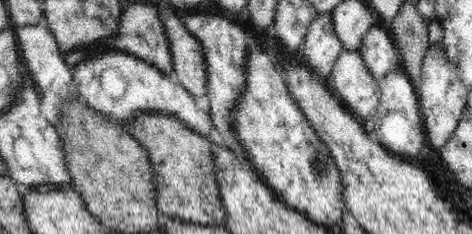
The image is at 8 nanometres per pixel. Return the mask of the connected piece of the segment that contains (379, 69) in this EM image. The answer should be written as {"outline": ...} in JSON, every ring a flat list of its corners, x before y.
{"outline":[[381,23,370,27,359,51,368,70,377,81,389,72,401,68,399,54,390,36,390,31]]}

